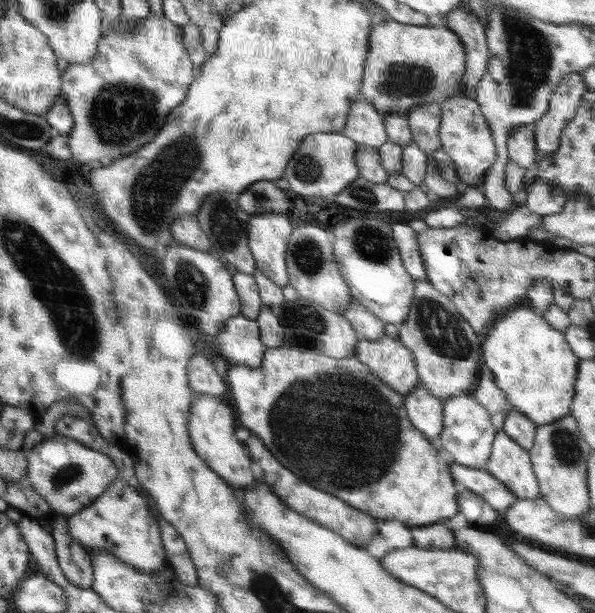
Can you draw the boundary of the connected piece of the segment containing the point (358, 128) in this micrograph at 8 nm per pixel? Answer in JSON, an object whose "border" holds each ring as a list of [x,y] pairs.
{"border":[[[360,98],[351,106],[346,123],[339,132],[357,144],[378,149],[388,140],[383,116],[369,101]]]}

